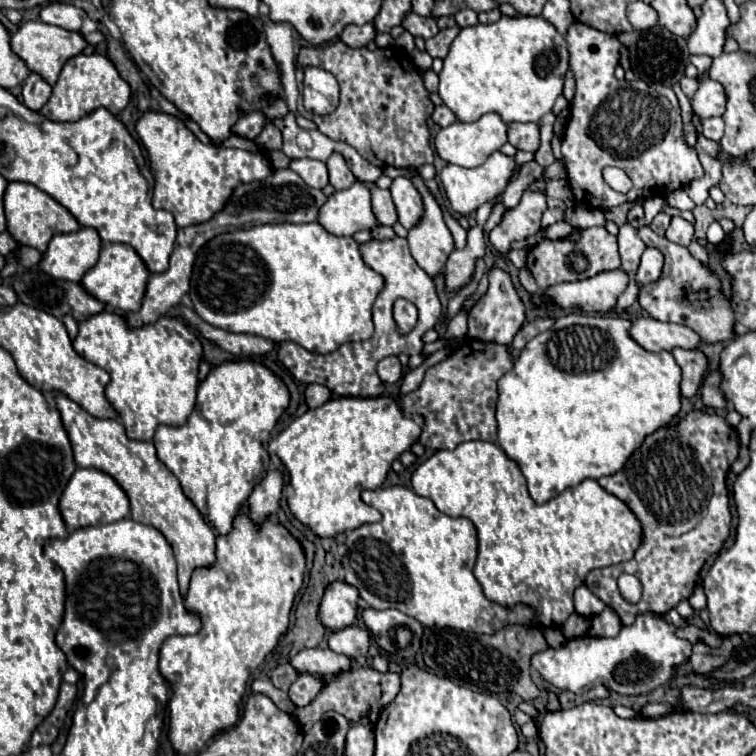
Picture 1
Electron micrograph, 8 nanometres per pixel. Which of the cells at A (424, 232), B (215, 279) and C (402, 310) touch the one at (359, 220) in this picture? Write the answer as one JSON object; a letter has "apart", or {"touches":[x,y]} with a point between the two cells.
{"A":"apart","B":{"touches":[332,233]},"C":"apart"}

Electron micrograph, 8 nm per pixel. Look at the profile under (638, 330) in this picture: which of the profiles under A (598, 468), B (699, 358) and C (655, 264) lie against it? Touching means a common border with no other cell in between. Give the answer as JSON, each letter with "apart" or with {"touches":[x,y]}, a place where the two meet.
{"A":{"touches":[642,346]},"B":{"touches":[684,347]},"C":"apart"}

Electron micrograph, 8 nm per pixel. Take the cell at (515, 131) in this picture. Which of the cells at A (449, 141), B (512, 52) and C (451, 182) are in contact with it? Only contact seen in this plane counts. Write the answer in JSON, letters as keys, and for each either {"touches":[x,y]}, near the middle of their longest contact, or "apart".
{"A":{"touches":[506,133]},"B":{"touches":[522,122]},"C":{"touches":[526,151]}}

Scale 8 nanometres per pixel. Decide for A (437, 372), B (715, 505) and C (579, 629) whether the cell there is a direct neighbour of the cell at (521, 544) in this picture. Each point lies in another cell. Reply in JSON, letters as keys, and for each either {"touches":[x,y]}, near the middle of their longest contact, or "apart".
{"A":{"touches":[467,441]},"B":{"touches":[631,514]},"C":{"touches":[566,619]}}

